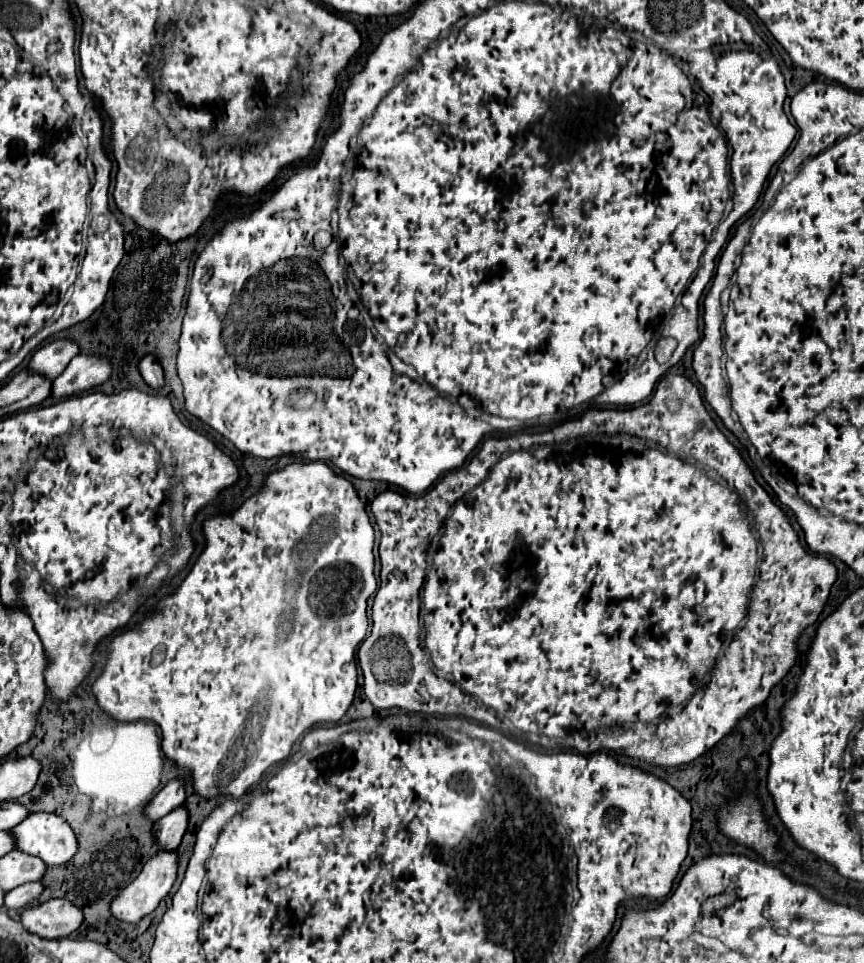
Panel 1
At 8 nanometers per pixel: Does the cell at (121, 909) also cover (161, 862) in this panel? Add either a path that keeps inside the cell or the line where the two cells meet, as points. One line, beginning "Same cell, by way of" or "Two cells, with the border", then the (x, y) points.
Same cell, by way of (146, 888)

